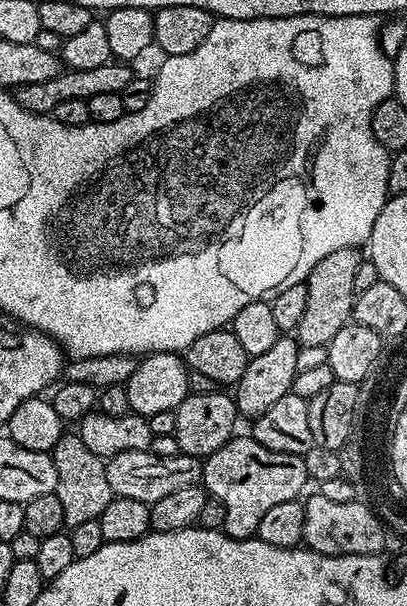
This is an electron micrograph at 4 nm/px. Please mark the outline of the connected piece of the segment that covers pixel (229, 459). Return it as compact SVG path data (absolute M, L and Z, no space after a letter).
M235 437L228 440L216 453L205 456L202 464L202 481L201 486L208 492L209 498L218 499L224 505L224 530L227 535L234 539L249 539L257 536L258 526L264 513L268 509L273 509L275 505L281 505L284 501L292 501L301 496L301 491L308 484L306 466L302 456L293 455L292 453L276 453L272 449L264 449L252 437Z

